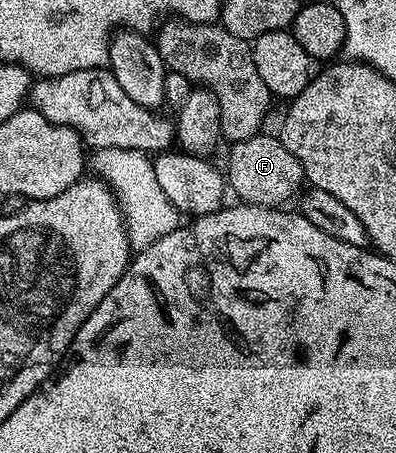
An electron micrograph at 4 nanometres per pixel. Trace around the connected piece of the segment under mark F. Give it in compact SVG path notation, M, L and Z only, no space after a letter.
M265 134L252 135L247 141L239 141L228 148L227 187L232 194L234 191L241 198L238 200L242 204L280 208L288 204L285 202L293 194L296 196L302 190L301 183L306 182L305 170L299 165L295 153L291 153L291 149L287 149L287 145L283 145L276 134Z

